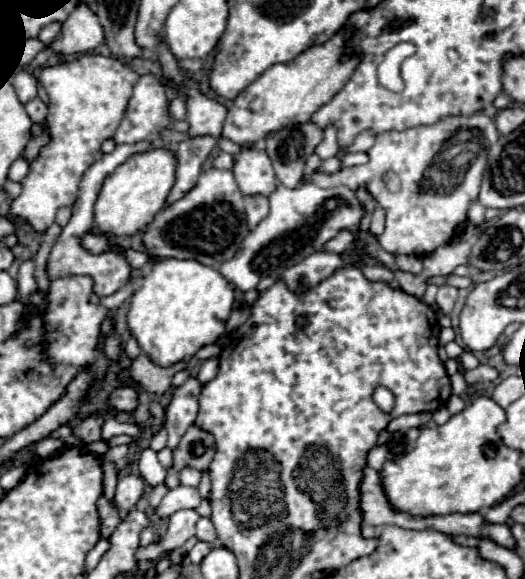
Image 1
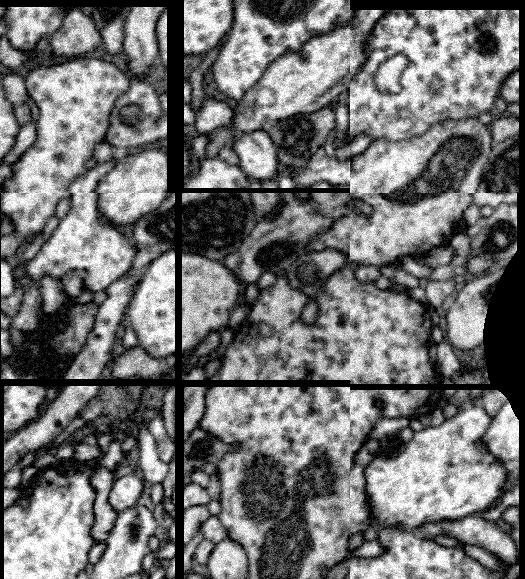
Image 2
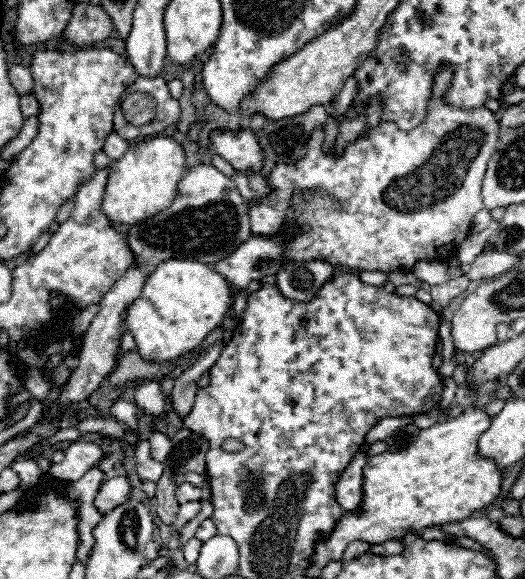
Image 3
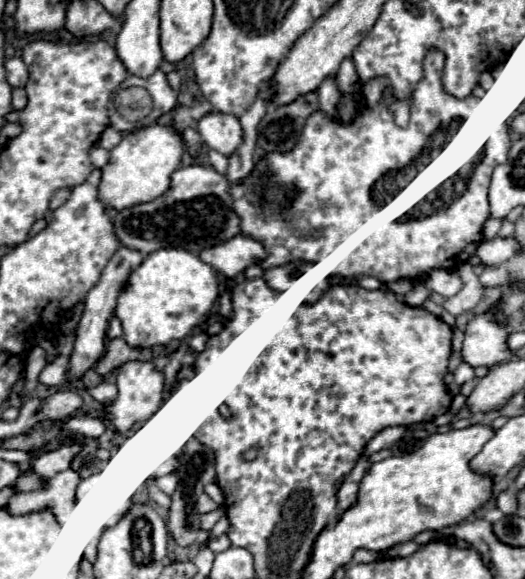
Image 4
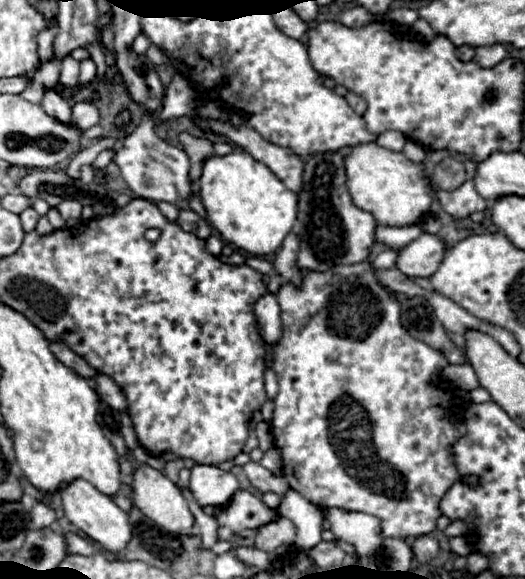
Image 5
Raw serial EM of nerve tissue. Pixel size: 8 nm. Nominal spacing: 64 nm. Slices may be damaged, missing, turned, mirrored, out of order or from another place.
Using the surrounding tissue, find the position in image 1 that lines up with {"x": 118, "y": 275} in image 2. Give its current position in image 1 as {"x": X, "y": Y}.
{"x": 118, "y": 282}

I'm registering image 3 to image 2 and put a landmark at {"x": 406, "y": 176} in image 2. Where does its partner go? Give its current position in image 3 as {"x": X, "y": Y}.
{"x": 412, "y": 166}

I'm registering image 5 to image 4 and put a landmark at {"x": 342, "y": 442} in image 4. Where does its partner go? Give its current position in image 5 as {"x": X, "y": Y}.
{"x": 114, "y": 355}

